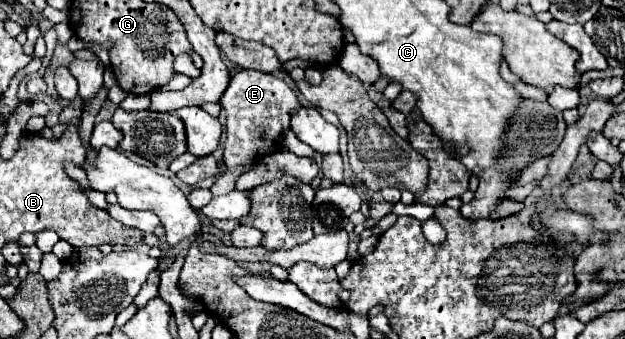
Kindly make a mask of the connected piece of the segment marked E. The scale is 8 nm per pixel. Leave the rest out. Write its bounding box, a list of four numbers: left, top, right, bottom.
[220,71,300,169]

